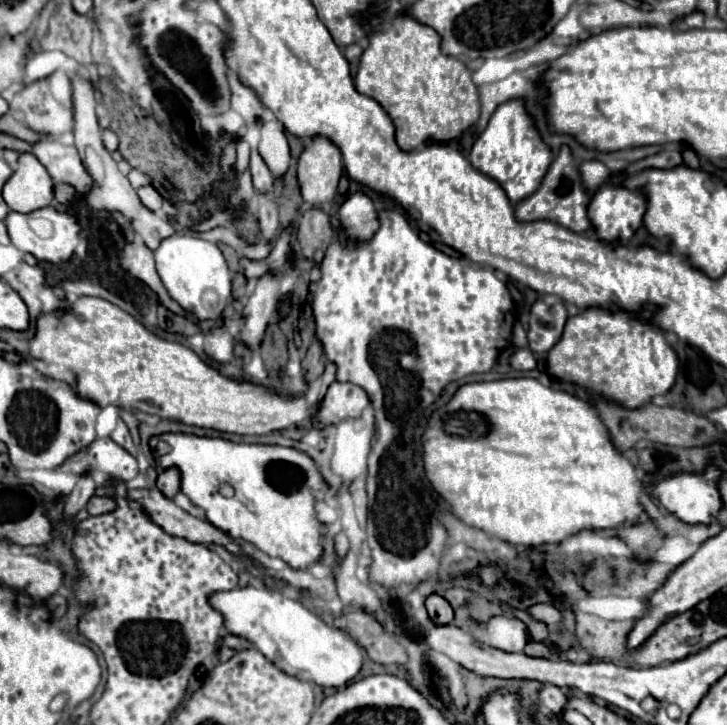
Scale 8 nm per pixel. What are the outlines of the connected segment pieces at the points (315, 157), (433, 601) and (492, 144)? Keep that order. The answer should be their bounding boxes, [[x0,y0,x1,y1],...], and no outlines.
[[298,137,342,207],[426,595,454,625],[470,97,554,203]]

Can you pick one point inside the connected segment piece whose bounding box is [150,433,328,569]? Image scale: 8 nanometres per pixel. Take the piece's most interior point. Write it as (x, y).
(274, 504)

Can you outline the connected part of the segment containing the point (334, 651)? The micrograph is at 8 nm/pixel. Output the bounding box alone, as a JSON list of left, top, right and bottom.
[210,585,364,687]

